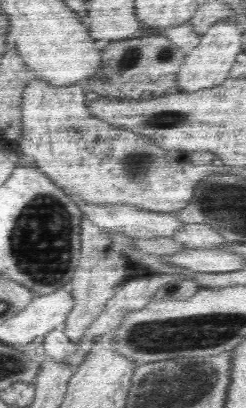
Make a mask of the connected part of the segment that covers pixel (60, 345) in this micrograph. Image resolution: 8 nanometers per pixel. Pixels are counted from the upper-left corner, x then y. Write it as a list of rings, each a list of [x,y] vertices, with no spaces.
[[[64,325],[57,326],[52,332],[44,335],[40,347],[41,353],[52,361],[68,363],[78,368],[83,363],[83,355],[87,355],[90,343],[74,344],[65,335]]]

